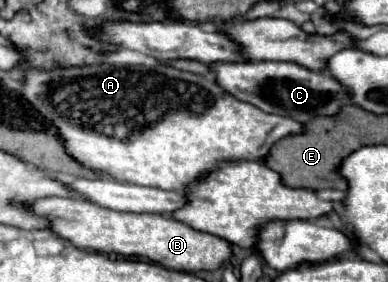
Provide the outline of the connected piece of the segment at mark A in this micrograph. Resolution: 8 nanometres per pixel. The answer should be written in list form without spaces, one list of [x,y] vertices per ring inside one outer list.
[[[88,65],[54,71],[28,71],[22,95],[32,107],[56,123],[68,155],[78,163],[100,171],[116,181],[134,185],[186,191],[192,183],[204,181],[224,161],[262,161],[268,157],[274,143],[288,135],[304,133],[304,125],[282,117],[264,115],[250,103],[236,99],[224,91],[212,73],[194,75],[174,67],[140,67],[140,65]]]

